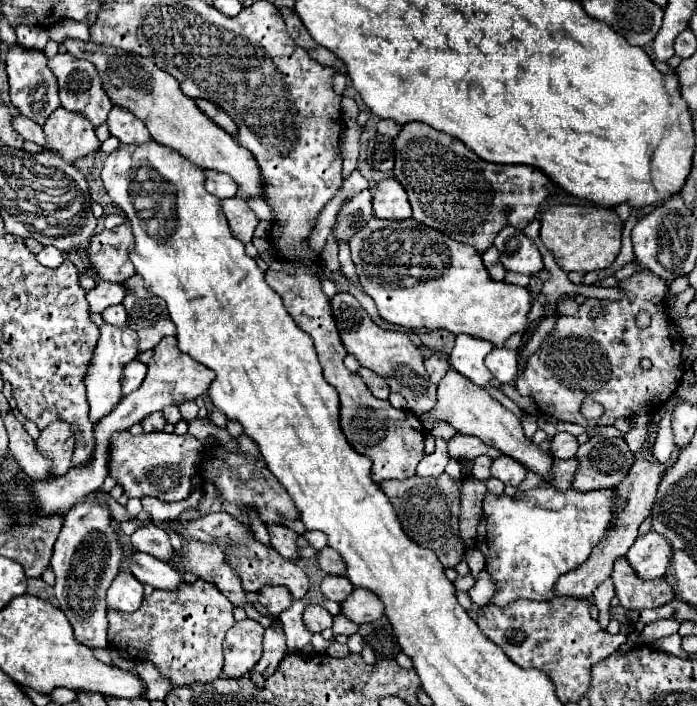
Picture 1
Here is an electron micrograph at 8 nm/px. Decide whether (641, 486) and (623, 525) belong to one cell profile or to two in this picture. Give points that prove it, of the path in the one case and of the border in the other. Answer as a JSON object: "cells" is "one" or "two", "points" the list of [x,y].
{"cells":"one","points":[[633,506]]}

